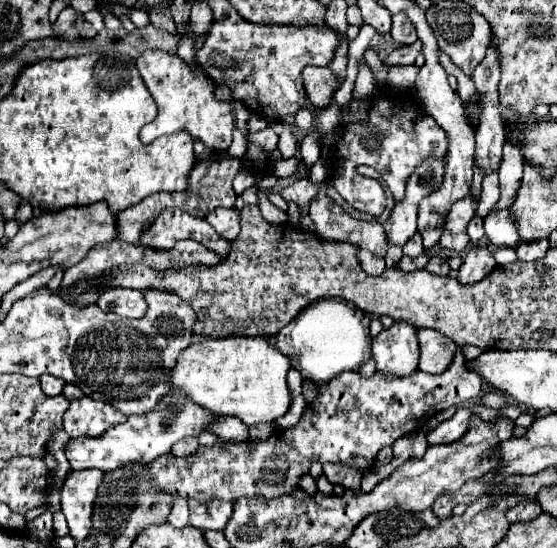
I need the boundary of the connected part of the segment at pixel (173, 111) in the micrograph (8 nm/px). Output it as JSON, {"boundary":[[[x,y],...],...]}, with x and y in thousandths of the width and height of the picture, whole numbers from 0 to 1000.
{"boundary":[[[285,88],[260,91],[242,117],[285,197],[282,215],[253,234],[253,259],[268,263],[293,245],[336,237],[346,252],[361,252],[375,274],[408,274],[415,266],[415,245],[422,234],[418,186],[390,179],[386,168],[393,153],[382,150],[357,117],[343,120],[318,106],[318,99],[303,99]]]}

